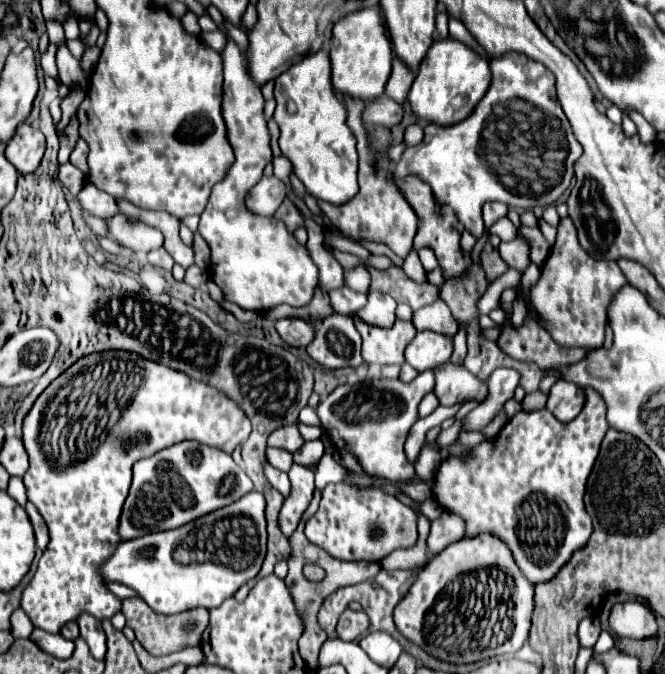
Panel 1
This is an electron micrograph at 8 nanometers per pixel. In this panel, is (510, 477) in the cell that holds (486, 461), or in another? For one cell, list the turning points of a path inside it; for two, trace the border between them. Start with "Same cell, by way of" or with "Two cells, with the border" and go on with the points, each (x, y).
Same cell, by way of (497, 469)

